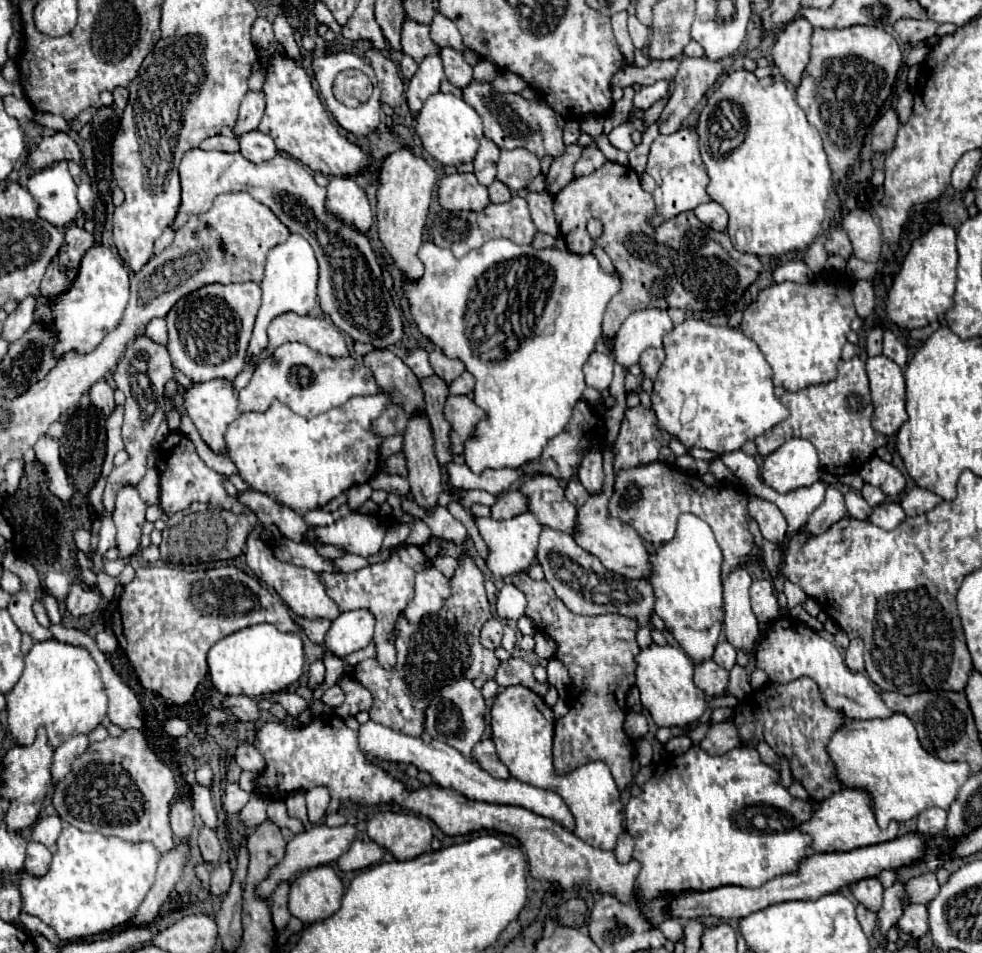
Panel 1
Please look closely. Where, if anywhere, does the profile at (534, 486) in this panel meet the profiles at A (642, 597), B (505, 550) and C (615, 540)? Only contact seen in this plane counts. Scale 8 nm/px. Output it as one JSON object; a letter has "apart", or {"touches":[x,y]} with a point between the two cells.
{"A":{"touches":[557,529]},"B":{"touches":[535,517]},"C":{"touches":[575,522]}}

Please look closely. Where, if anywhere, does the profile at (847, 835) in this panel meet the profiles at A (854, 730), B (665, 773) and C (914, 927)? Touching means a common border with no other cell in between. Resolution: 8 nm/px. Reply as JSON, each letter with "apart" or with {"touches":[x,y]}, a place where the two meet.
{"A":{"touches":[873,806]},"B":{"touches":[808,833]},"C":"apart"}

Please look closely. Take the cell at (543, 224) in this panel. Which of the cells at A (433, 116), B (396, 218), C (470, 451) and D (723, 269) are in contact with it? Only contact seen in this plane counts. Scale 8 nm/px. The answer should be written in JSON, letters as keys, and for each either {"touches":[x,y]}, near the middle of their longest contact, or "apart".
{"A":"apart","B":"apart","C":{"touches":[558,248]},"D":{"touches":[555,215]}}

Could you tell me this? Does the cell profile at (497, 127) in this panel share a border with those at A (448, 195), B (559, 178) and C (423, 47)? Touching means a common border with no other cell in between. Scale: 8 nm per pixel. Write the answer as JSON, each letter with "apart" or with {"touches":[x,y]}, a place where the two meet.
{"A":"apart","B":{"touches":[561,154]},"C":"apart"}

